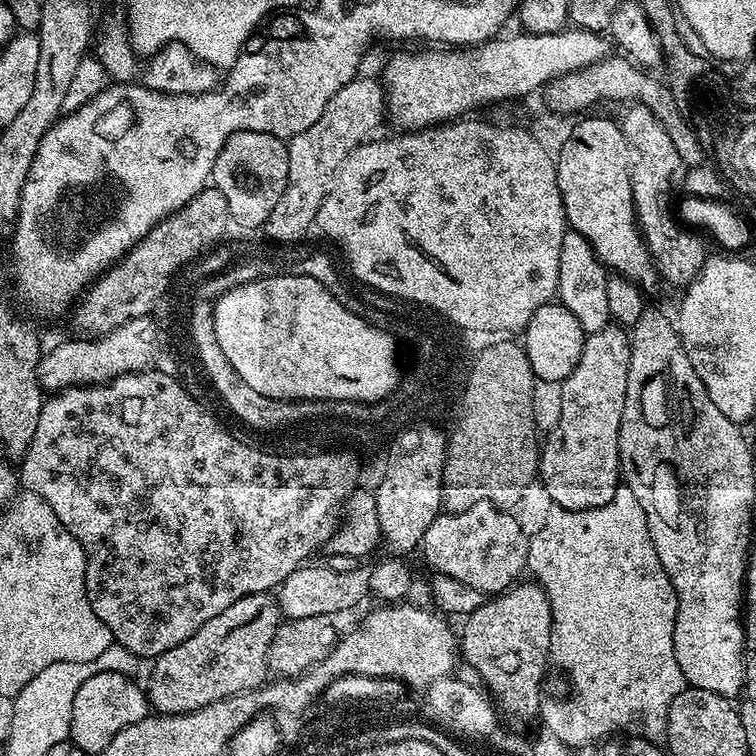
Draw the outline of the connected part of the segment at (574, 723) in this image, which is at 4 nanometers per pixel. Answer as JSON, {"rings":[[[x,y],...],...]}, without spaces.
{"rings":[[[626,486],[616,489],[614,498],[606,502],[604,506],[582,510],[581,512],[571,512],[565,508],[553,507],[552,513],[544,520],[544,525],[528,536],[528,562],[527,571],[532,571],[531,579],[543,588],[548,596],[550,610],[552,611],[552,633],[550,634],[550,650],[548,651],[551,663],[556,664],[568,675],[568,680],[572,683],[572,697],[569,700],[548,700],[545,699],[540,705],[539,723],[546,730],[555,733],[559,741],[564,742],[570,749],[576,746],[572,740],[580,740],[580,724],[584,734],[598,734],[598,742],[611,737],[619,728],[628,728],[635,720],[640,720],[639,735],[646,740],[660,742],[668,734],[668,711],[670,702],[682,694],[686,687],[682,668],[678,666],[678,658],[674,658],[674,626],[676,625],[676,591],[672,585],[672,579],[662,570],[662,562],[658,562],[658,550],[650,538],[650,530],[646,522],[646,514],[642,506],[638,503],[638,498],[634,498],[634,490]]]}

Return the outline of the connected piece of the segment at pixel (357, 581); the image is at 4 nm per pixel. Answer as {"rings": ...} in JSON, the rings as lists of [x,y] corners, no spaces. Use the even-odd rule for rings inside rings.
{"rings":[[[305,566],[294,570],[290,578],[283,580],[275,593],[280,611],[289,621],[315,616],[333,616],[342,610],[359,609],[359,604],[370,596],[372,568],[358,566],[354,570],[330,570],[327,566]]]}

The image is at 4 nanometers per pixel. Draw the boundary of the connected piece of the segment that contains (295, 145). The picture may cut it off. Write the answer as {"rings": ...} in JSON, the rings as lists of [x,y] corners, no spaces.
{"rings":[[[358,74],[343,84],[330,98],[330,102],[326,102],[322,114],[318,114],[318,122],[314,122],[314,126],[306,126],[306,130],[287,141],[290,158],[288,185],[284,196],[278,198],[278,206],[270,210],[270,218],[262,226],[262,232],[270,239],[296,240],[308,227],[313,227],[316,211],[344,159],[358,145],[365,143],[380,123],[385,123],[386,97],[383,83],[377,77],[375,80],[372,76],[364,75]]]}

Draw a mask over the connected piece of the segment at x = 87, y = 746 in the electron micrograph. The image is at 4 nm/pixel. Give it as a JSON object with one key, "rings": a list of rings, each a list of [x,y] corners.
{"rings":[[[99,672],[94,678],[86,678],[74,694],[74,714],[70,718],[70,739],[85,754],[99,754],[118,738],[126,726],[134,726],[150,715],[150,705],[143,687],[123,672]]]}

